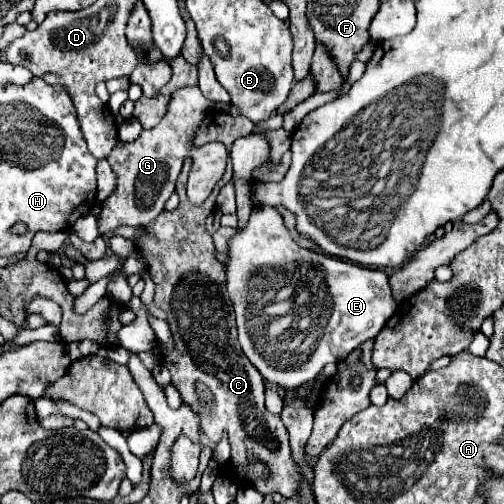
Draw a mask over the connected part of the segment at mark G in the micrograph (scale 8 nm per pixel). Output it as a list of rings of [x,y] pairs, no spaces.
[[[196,86],[180,88],[170,96],[168,110],[158,126],[150,130],[142,130],[142,134],[134,142],[128,142],[128,144],[118,142],[112,148],[108,162],[118,176],[118,188],[108,198],[106,210],[102,212],[100,234],[114,230],[116,224],[146,226],[164,210],[166,200],[174,192],[174,184],[180,174],[184,158],[192,156],[194,152],[194,146],[192,146],[194,130],[202,124],[206,110],[212,110],[212,106],[214,104],[206,100]]]

